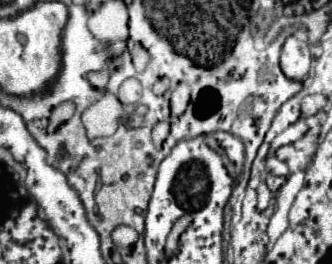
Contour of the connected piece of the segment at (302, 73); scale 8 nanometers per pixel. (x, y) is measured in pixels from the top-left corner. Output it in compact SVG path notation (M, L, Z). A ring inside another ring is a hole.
M289 36L281 50L281 70L287 78L305 82L309 76L311 66L311 54L309 44L303 40L297 40L295 36Z

